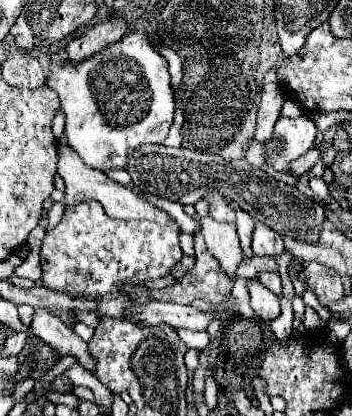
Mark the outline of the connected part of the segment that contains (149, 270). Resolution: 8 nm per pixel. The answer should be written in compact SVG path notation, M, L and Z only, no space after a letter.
M96 201L66 207L60 223L46 233L42 243L40 257L44 287L72 293L82 291L88 297L98 299L100 317L122 317L134 303L124 291L126 287L166 277L182 259L178 235L180 231L176 223L162 227L150 221L110 219Z

